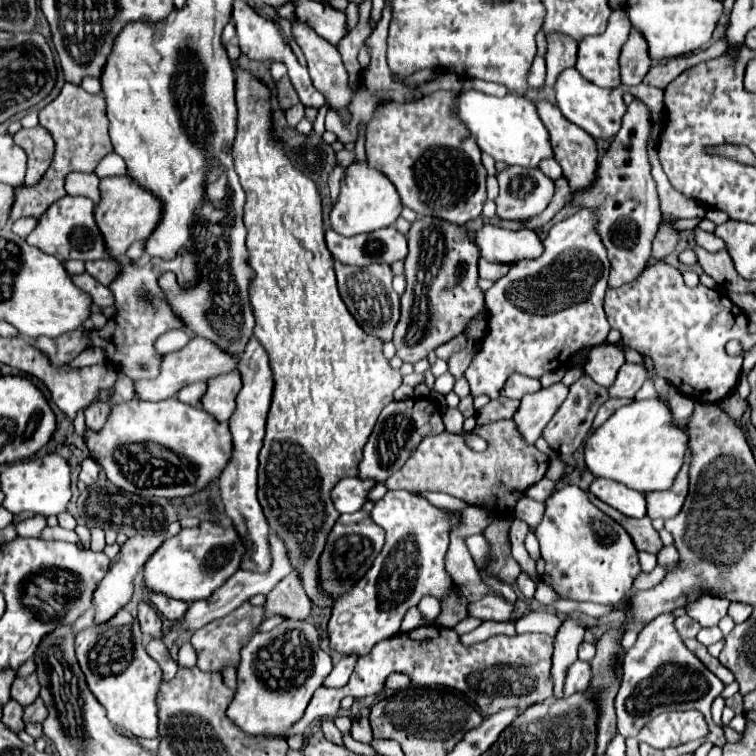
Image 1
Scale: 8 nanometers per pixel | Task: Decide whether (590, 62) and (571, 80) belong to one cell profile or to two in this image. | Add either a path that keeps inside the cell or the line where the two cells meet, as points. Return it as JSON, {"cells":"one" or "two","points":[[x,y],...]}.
{"cells":"two","points":[[575,67],[592,84],[611,89]]}

